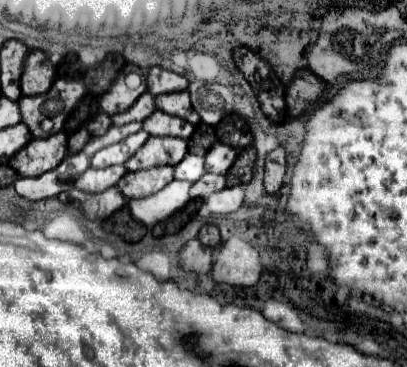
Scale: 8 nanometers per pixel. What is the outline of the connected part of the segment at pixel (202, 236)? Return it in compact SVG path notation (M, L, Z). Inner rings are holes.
M212 223L204 225L204 227L200 229L200 233L198 233L198 239L200 239L204 245L208 245L208 247L216 247L216 245L220 243L218 227L216 227L216 225L212 225Z

